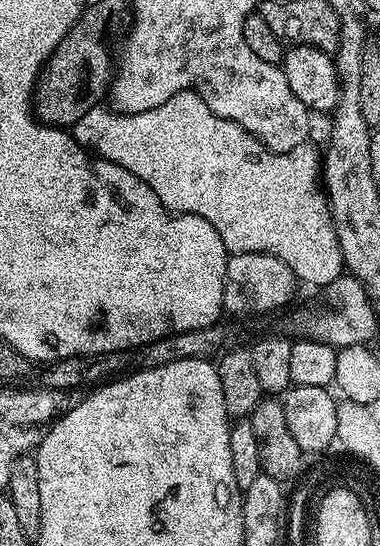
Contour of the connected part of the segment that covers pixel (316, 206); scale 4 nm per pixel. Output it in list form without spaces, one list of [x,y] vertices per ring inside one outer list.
[[[183,89],[170,99],[166,99],[166,103],[141,113],[121,113],[113,111],[111,108],[108,108],[109,110],[104,108],[103,104],[95,105],[90,111],[86,111],[86,115],[82,115],[82,119],[78,119],[78,123],[71,125],[70,132],[73,139],[85,151],[91,150],[97,158],[112,161],[115,165],[122,166],[126,171],[138,175],[138,179],[142,179],[142,183],[146,183],[154,191],[154,195],[158,195],[158,199],[166,206],[168,212],[206,219],[206,223],[210,223],[214,227],[214,231],[218,231],[218,235],[222,235],[222,243],[228,248],[229,254],[269,253],[282,259],[282,263],[286,263],[290,267],[297,282],[304,284],[305,281],[308,285],[321,285],[321,287],[333,285],[345,272],[342,247],[336,238],[336,229],[332,226],[332,210],[328,208],[325,194],[318,191],[318,182],[322,177],[322,153],[319,148],[316,150],[312,143],[300,145],[288,153],[270,151],[265,145],[261,145],[257,137],[252,137],[236,121],[232,121],[228,117],[214,115],[210,111],[210,107],[206,107],[204,100],[198,94],[193,93],[191,89]]]

